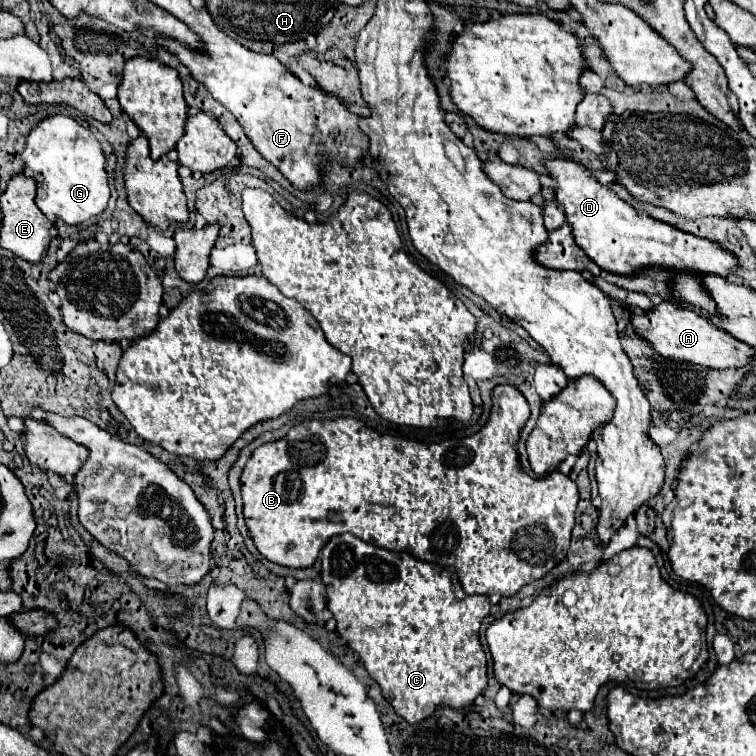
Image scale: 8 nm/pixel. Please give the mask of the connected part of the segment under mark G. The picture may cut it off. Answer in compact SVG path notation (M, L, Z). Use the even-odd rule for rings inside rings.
M62 114L44 118L30 132L22 158L38 184L36 204L50 220L62 218L66 224L74 226L106 210L110 186L102 146L96 136L74 118Z

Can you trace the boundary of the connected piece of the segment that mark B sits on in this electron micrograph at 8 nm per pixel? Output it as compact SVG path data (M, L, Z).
M500 384L492 390L492 412L490 412L486 426L480 432L476 432L474 436L468 436L468 438L432 442L428 446L422 442L406 440L406 438L392 438L392 436L376 434L370 428L362 426L362 422L356 418L338 418L338 420L328 420L328 422L310 420L310 422L298 424L282 440L258 446L252 452L248 464L242 472L240 482L242 482L242 498L244 498L244 518L246 518L250 536L254 540L254 546L270 562L276 562L276 564L282 564L288 568L308 568L316 562L316 558L328 538L350 532L356 538L362 538L364 542L370 542L374 546L380 546L380 548L386 548L392 552L408 552L408 554L416 556L418 560L456 568L460 584L466 594L514 596L522 586L542 578L544 574L548 574L556 564L560 564L566 558L566 552L570 546L570 532L572 532L574 520L576 520L576 504L578 504L578 488L566 474L556 470L556 472L550 472L548 476L532 478L520 466L518 452L514 450L514 446L516 446L520 430L524 428L528 418L530 418L530 408L528 408L524 394L516 386Z

